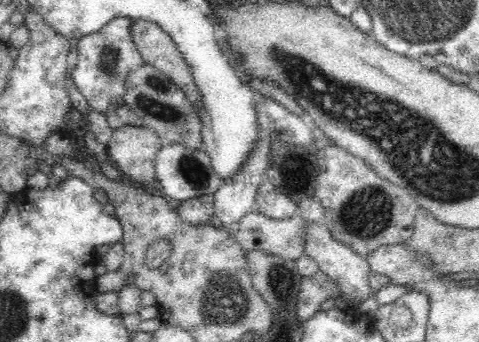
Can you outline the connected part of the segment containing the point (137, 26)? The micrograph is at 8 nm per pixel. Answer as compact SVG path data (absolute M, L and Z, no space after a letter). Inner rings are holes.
M142 19L132 20L129 34L145 60L145 64L155 66L164 72L176 87L180 87L201 118L203 108L197 102L201 97L200 91L194 82L190 67L174 44L172 37L156 23Z

